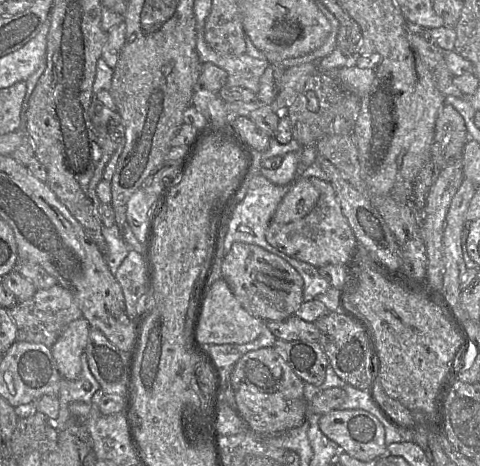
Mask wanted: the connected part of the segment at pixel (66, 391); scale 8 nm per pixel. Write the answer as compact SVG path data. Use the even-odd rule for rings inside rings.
M85 353L81 355L82 372L79 378L75 380L67 380L61 378L59 389L59 414L54 421L54 427L57 431L63 430L65 424L72 417L69 411L69 405L74 401L91 402L94 393L100 389L100 385L93 376L88 366L88 360ZM84 382L89 382L90 388L86 390Z

